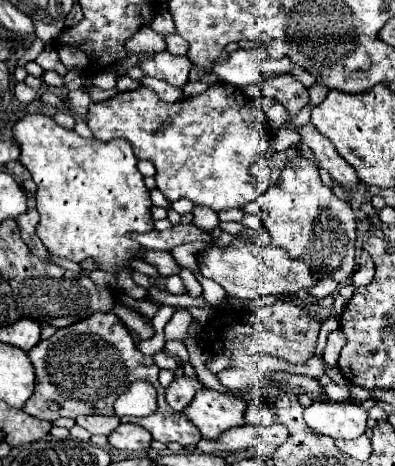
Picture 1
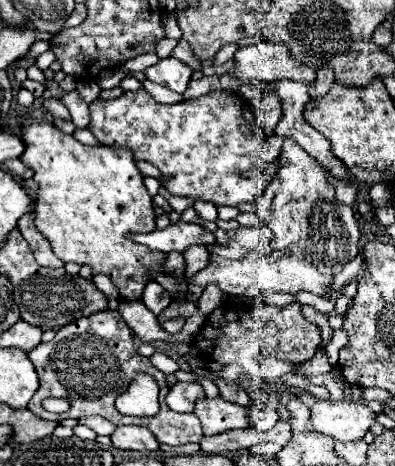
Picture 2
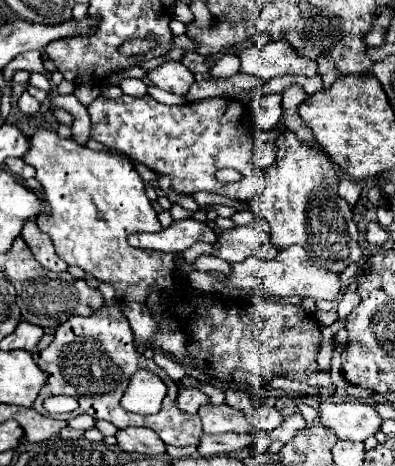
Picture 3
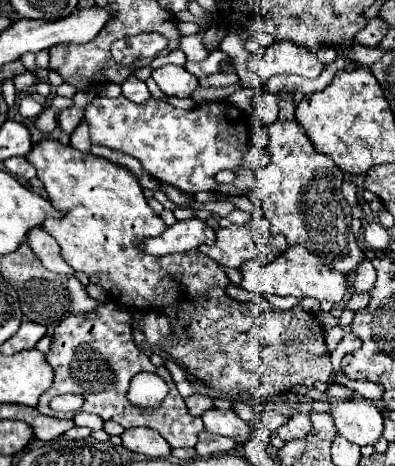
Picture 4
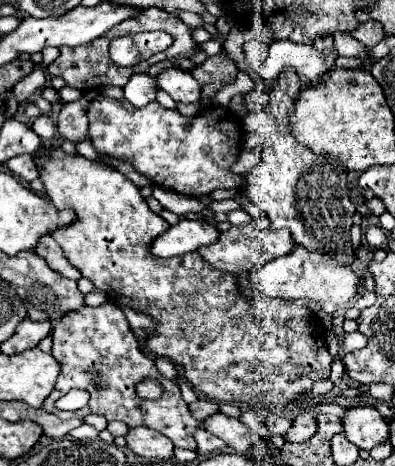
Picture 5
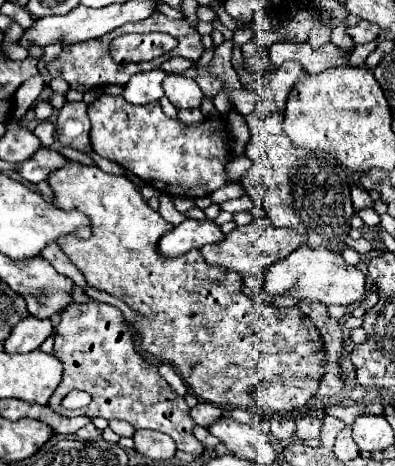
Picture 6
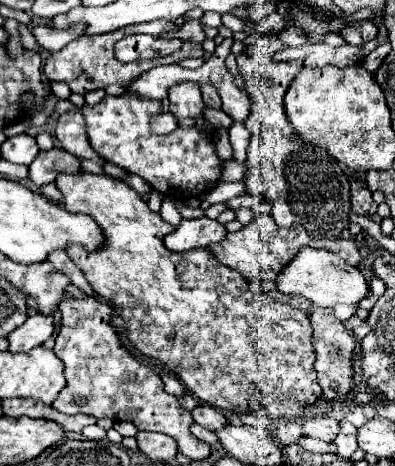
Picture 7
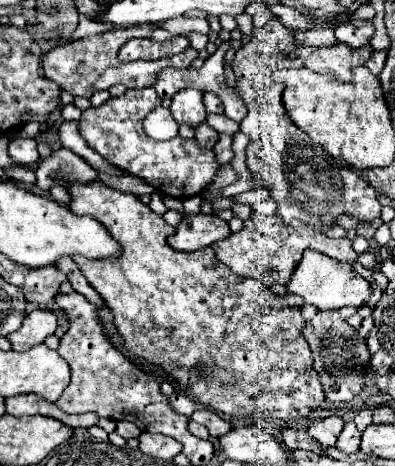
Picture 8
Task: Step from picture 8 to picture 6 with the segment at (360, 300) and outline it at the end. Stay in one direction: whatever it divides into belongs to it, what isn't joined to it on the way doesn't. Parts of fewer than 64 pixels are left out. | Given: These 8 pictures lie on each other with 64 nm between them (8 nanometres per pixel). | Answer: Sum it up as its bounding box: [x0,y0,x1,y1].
[266,248,366,306]

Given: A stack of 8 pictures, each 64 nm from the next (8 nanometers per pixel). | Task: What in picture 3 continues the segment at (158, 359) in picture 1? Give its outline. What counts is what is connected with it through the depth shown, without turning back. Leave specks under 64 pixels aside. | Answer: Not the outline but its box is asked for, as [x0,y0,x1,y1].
[154,352,184,388]

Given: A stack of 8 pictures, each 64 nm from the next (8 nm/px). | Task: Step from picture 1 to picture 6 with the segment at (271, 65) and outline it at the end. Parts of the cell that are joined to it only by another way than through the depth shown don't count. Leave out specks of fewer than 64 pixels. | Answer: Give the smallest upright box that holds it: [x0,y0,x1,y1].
[270,42,350,74]

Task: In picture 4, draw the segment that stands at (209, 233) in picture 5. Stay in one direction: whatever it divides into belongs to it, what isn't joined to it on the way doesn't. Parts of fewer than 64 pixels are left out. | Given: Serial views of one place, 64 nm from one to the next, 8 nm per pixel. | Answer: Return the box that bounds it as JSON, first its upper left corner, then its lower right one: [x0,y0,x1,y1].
[140,218,216,256]

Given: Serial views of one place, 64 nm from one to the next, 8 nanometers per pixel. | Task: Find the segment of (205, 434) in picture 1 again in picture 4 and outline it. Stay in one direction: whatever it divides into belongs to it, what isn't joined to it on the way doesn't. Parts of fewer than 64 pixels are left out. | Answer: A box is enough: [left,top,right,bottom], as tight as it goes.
[202,408,252,446]

